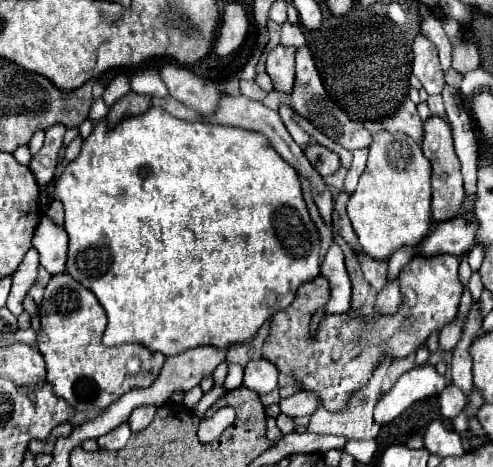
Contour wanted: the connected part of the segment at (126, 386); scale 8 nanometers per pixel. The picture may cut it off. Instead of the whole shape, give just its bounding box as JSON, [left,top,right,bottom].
[37,273,165,411]

